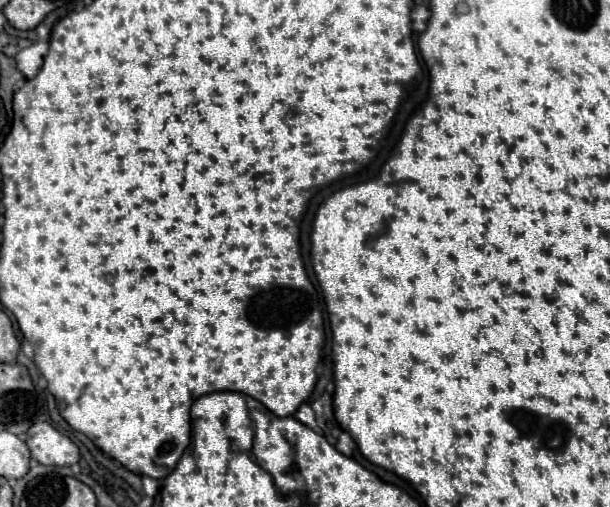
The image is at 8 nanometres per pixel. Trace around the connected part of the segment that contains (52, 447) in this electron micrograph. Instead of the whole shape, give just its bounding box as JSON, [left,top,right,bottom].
[26,423,80,465]

